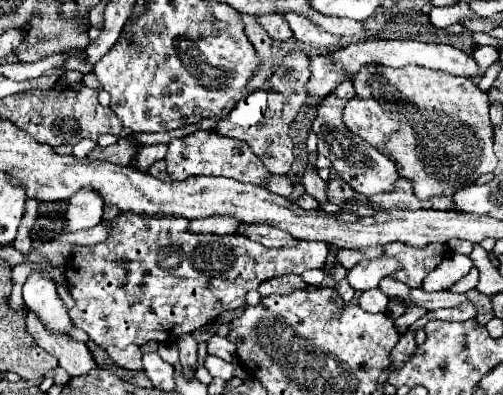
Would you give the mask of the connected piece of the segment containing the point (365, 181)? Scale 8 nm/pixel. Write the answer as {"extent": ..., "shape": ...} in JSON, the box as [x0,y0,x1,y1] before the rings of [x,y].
{"extent":[312,82,400,196],"shape":[[[344,82],[336,88],[338,96],[334,93],[329,94],[318,108],[318,116],[312,124],[312,132],[318,136],[318,154],[324,154],[326,158],[330,158],[336,174],[344,182],[348,182],[356,192],[360,192],[364,196],[390,192],[394,188],[394,182],[400,178],[396,172],[396,164],[390,158],[386,158],[384,154],[380,154],[378,150],[374,150],[372,146],[366,146],[366,142],[362,142],[362,138],[358,138],[356,134],[350,134],[350,130],[343,122],[345,102],[350,98],[348,94],[344,94],[344,90],[350,92],[348,82]]]}

